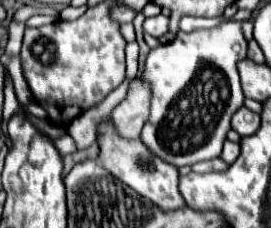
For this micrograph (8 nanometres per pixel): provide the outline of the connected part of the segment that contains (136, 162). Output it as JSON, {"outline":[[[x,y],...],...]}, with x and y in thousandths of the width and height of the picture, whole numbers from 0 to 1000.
{"outline":[[[406,513],[362,539],[354,601],[362,601],[362,645],[369,645],[362,706],[428,785],[465,803],[472,820],[487,820],[494,838],[509,838],[524,864],[554,873],[568,899],[583,899],[605,925],[664,917],[686,899],[657,838],[657,732],[605,715],[583,680],[561,680],[561,662],[546,662],[546,645],[531,645],[517,610],[443,610],[443,592],[428,592],[428,557],[413,557]]]}

